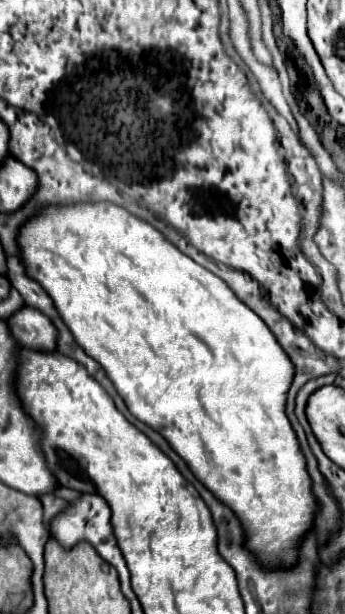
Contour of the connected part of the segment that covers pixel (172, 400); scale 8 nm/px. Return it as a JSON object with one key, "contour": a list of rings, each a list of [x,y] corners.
{"contour":[[[107,201],[99,203],[71,203],[65,207],[43,207],[35,215],[31,215],[21,227],[17,235],[17,247],[21,263],[27,269],[27,275],[35,279],[45,293],[53,299],[53,307],[61,315],[63,323],[73,333],[75,341],[85,349],[89,357],[93,357],[107,373],[107,377],[113,381],[117,393],[125,401],[129,413],[143,421],[145,425],[157,429],[171,447],[187,461],[193,475],[213,493],[217,499],[227,503],[233,511],[237,511],[241,525],[245,527],[247,535],[247,547],[251,551],[257,551],[263,565],[275,565],[275,567],[291,567],[297,559],[297,545],[301,535],[305,535],[311,527],[313,515],[317,511],[317,501],[311,493],[311,479],[305,471],[305,457],[299,451],[297,437],[287,421],[285,415],[285,401],[287,391],[293,381],[293,363],[269,331],[269,327],[245,305],[241,303],[235,293],[211,271],[203,269],[199,263],[189,259],[185,253],[181,253],[171,241],[167,241],[155,227],[145,223],[143,219],[131,215],[123,207],[117,207]]]}

